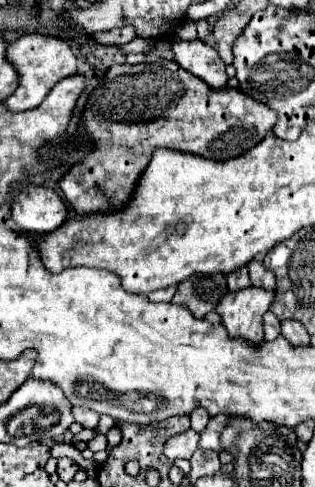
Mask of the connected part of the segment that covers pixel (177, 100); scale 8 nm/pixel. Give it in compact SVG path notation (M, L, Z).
M155 59L151 63L139 65L111 65L91 91L81 113L79 131L73 137L75 143L89 143L91 151L61 177L59 187L65 193L69 205L81 215L95 211L115 211L129 201L137 177L143 173L151 153L157 147L169 147L207 159L225 161L231 159L233 153L241 155L259 143L273 129L275 119L275 113L267 109L267 105L259 105L257 101L251 101L251 97L243 97L239 89L211 89L209 85L203 85L203 81L195 81L195 77L191 77L185 69L179 69L175 61Z

